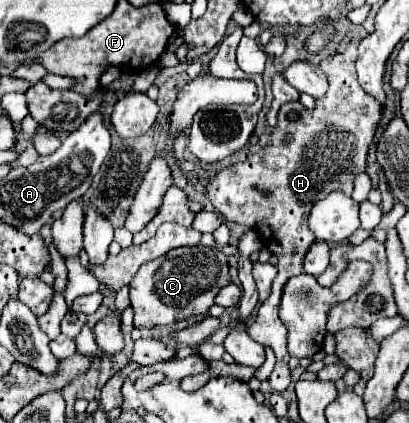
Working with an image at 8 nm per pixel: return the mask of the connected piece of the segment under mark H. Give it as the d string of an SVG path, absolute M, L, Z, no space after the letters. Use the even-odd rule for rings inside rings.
M354 37L348 41L348 47L344 51L334 53L334 57L326 57L320 61L320 69L324 71L326 79L328 79L328 91L322 99L316 101L314 109L306 109L302 103L284 103L284 107L280 107L278 111L278 125L272 129L268 145L262 147L258 153L254 153L252 157L248 157L242 163L234 163L232 167L224 169L222 173L210 177L208 181L208 197L212 201L212 205L222 213L224 219L234 221L246 229L256 229L260 231L262 243L270 249L272 255L278 257L278 275L272 283L272 293L270 297L260 305L258 313L256 313L256 321L254 325L248 327L248 333L252 339L260 341L262 345L270 345L276 353L276 367L270 375L270 385L274 391L284 393L290 385L290 367L288 367L288 347L286 347L286 327L282 325L282 321L278 319L278 303L280 303L280 295L282 295L282 287L284 283L302 273L302 259L308 251L308 247L314 243L314 235L308 229L308 215L310 209L314 207L316 201L328 197L332 191L342 191L344 195L352 193L354 187L354 179L358 173L362 173L366 169L366 157L370 151L370 145L374 141L378 123L382 121L382 107L378 105L378 101L374 97L370 97L366 91L362 91L358 77L356 77L356 69L354 69L354 61L358 57L358 43L360 39ZM290 111L298 111L302 115L302 119L298 123L290 123L286 119L286 115ZM286 135L292 135L292 143L284 143ZM274 241L280 245L282 251L274 251Z

